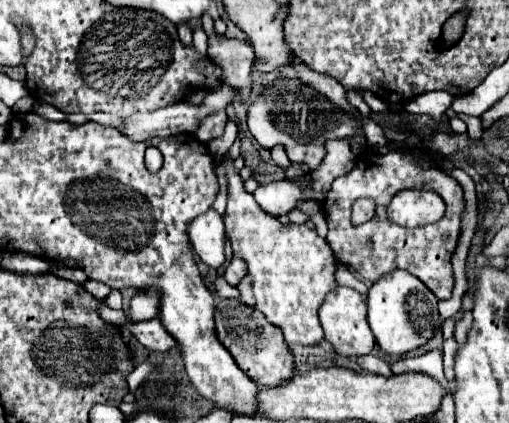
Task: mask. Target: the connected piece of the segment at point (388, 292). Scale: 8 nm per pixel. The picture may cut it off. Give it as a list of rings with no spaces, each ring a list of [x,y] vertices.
[[[395,270],[391,274],[385,274],[383,278],[379,278],[367,292],[367,322],[371,326],[371,332],[381,348],[381,352],[389,354],[389,356],[403,356],[419,346],[425,346],[429,342],[429,338],[433,336],[433,328],[427,326],[425,330],[415,330],[411,320],[409,320],[409,312],[407,312],[407,304],[405,298],[407,294],[425,294],[427,300],[433,304],[437,304],[437,298],[431,294],[431,290],[413,274],[405,272],[405,270]]]

